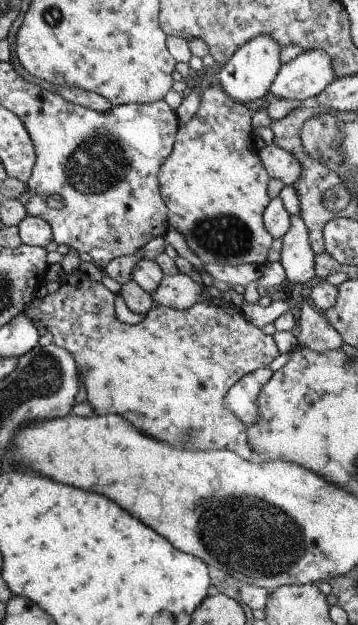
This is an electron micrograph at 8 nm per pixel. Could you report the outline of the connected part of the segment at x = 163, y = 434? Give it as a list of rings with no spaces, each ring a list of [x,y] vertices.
[[[77,269],[71,273],[62,274],[58,281],[60,283],[59,288],[53,293],[47,293],[43,298],[33,297],[31,303],[24,308],[22,314],[31,321],[31,325],[39,328],[40,331],[49,331],[52,335],[52,343],[65,349],[73,361],[75,361],[75,367],[77,367],[80,372],[79,378],[83,378],[83,389],[85,389],[85,399],[86,402],[91,407],[92,415],[104,416],[109,413],[109,415],[123,415],[127,417],[137,429],[141,429],[143,433],[147,433],[149,437],[157,439],[157,441],[165,441],[169,445],[175,445],[177,449],[215,449],[215,451],[232,451],[236,453],[241,459],[249,461],[249,463],[257,462],[258,457],[253,453],[253,449],[249,447],[248,433],[246,432],[247,427],[225,407],[223,403],[223,397],[226,391],[236,382],[241,379],[245,374],[251,373],[253,370],[259,368],[267,368],[269,363],[279,355],[277,352],[277,345],[273,337],[270,335],[265,335],[262,333],[258,327],[251,325],[244,317],[240,308],[235,307],[225,302],[213,301],[210,304],[204,303],[194,303],[189,309],[175,310],[169,307],[163,307],[163,305],[158,305],[156,307],[151,307],[145,317],[139,321],[139,323],[134,325],[128,325],[121,323],[121,321],[115,318],[115,313],[113,311],[113,299],[115,299],[115,294],[111,293],[107,288],[105,288],[101,283],[92,281],[89,276],[83,272],[83,270]]]

